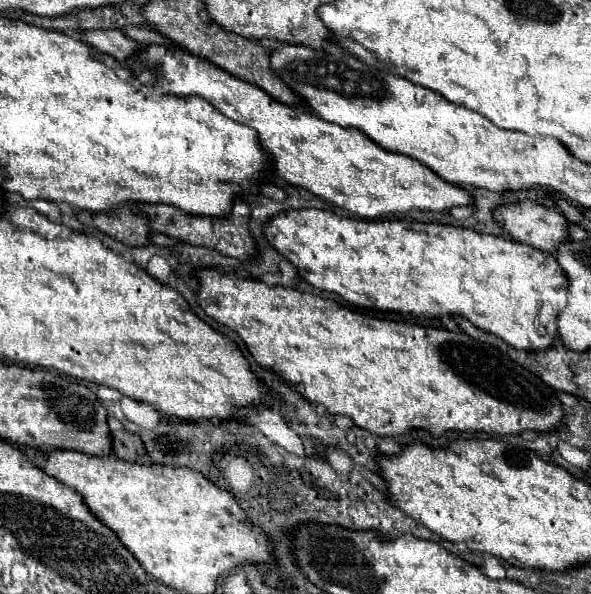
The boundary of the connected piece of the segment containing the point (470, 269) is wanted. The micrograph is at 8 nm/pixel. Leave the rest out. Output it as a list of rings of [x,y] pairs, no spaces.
[[[299,209],[271,217],[263,227],[263,235],[271,247],[289,259],[299,277],[315,289],[337,293],[351,305],[367,309],[397,311],[415,317],[461,315],[475,327],[501,337],[515,349],[547,349],[555,339],[555,319],[567,301],[567,279],[551,253],[465,227],[407,219],[375,221],[347,217],[323,209]]]

